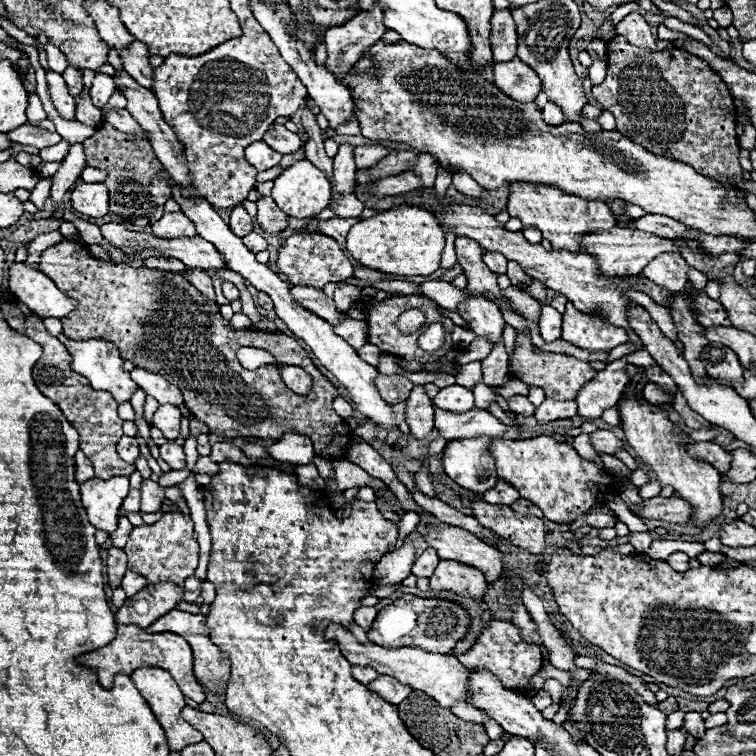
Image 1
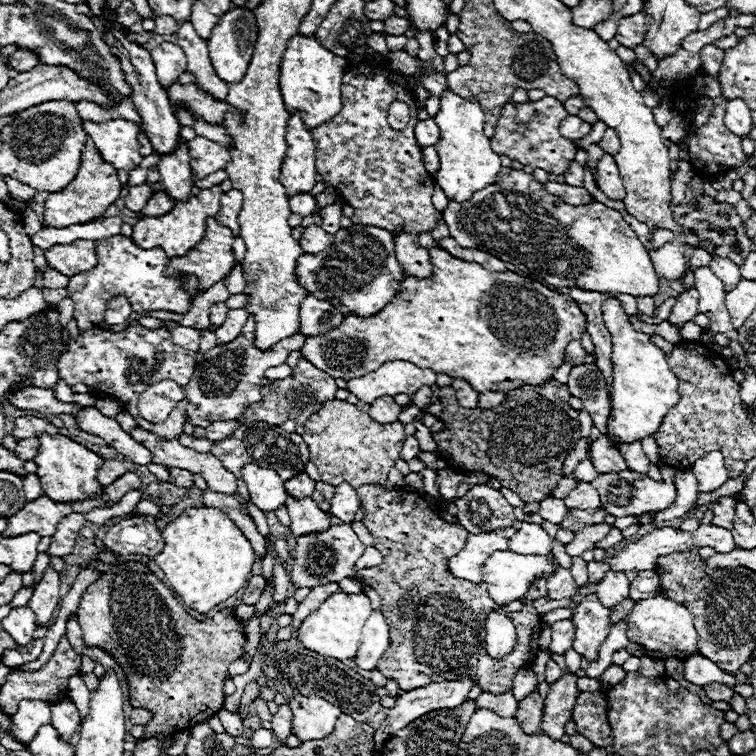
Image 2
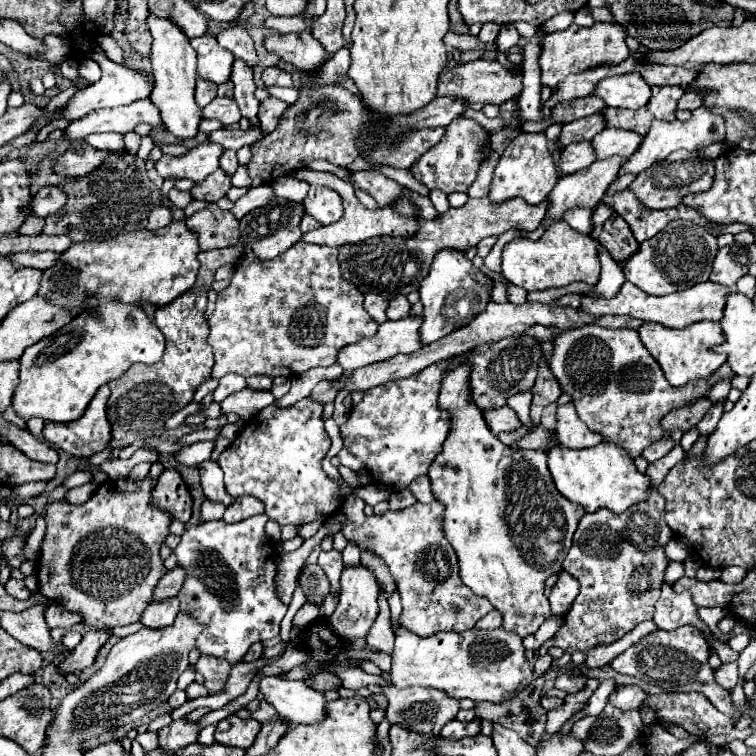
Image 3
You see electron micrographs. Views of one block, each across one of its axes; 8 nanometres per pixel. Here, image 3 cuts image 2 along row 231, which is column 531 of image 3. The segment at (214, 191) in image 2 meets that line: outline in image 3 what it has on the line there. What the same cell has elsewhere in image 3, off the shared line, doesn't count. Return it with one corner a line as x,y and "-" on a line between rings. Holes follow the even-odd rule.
522,132
520,136
516,136
504,150
504,154
500,156
500,162
494,170
494,178
492,178
492,186
490,186
490,202
504,202
510,198
524,198
528,204
540,204
556,186
558,174
556,174
556,166
552,160
552,154
546,146
546,136
544,132
538,134
526,134

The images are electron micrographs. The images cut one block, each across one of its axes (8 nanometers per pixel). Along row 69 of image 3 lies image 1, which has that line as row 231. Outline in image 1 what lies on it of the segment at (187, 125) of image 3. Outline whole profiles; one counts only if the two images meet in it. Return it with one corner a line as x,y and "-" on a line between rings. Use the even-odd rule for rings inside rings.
170,212
152,224
152,234
158,238
192,238
196,228
182,212

